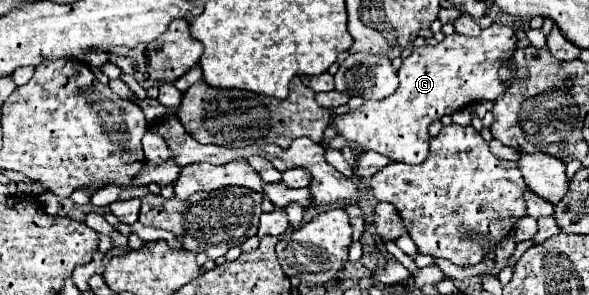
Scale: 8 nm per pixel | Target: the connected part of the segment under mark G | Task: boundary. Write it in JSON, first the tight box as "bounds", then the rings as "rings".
{"bounds":[333,22,515,164],"rings":[[[493,22],[475,38],[451,34],[435,46],[415,48],[397,72],[401,82],[391,96],[369,100],[357,110],[335,116],[333,126],[339,136],[363,150],[375,150],[405,164],[421,164],[429,154],[427,128],[433,120],[479,100],[495,100],[505,92],[507,84],[497,78],[497,70],[511,60],[515,44],[513,28]]]}

